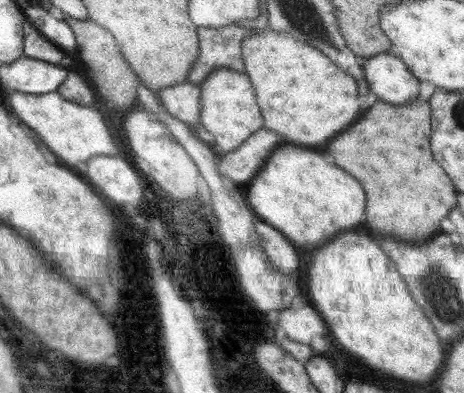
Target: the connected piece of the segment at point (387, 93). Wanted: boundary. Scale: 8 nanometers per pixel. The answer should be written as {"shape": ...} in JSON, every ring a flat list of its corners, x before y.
{"shape":[[393,52,372,55,363,67,369,89,379,100,401,105,420,97,417,76]]}

